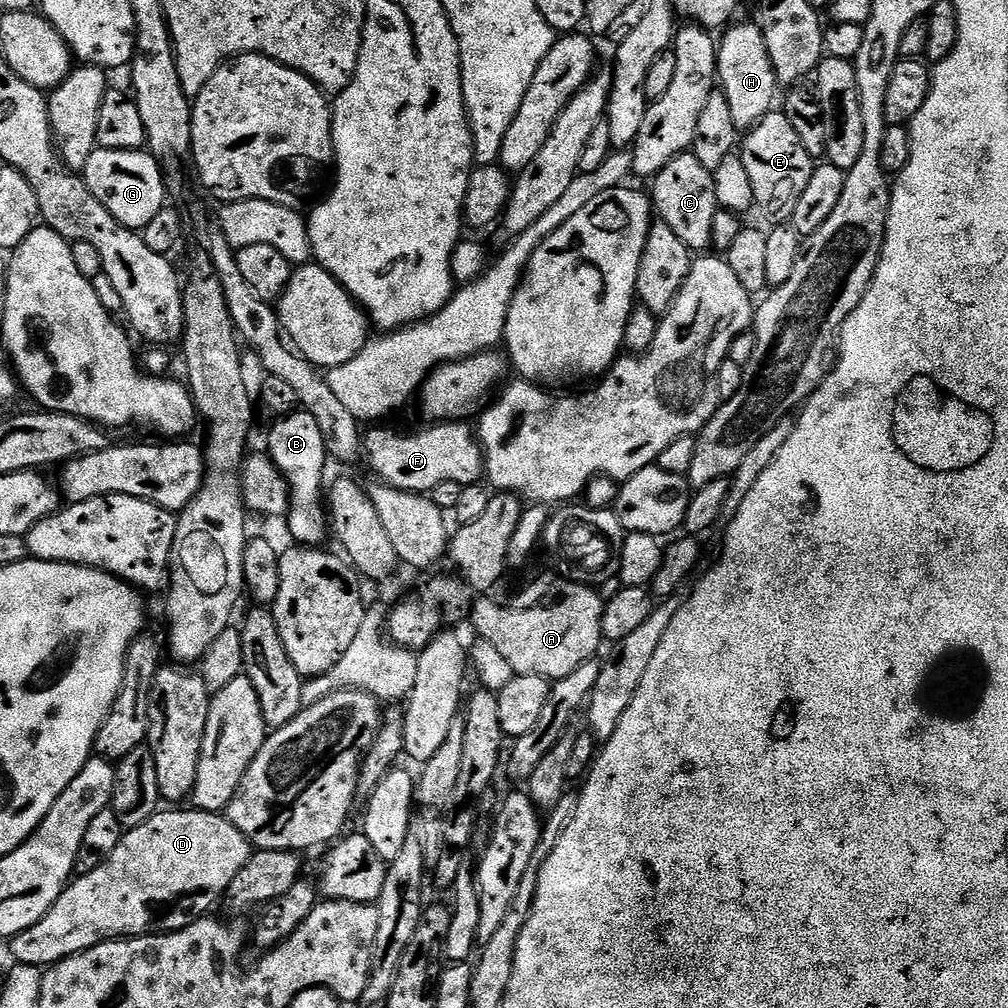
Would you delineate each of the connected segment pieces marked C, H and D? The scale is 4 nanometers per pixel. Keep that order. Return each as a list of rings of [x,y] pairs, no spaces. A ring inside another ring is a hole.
[[[689,150],[674,158],[651,181],[650,199],[655,215],[693,253],[700,254],[712,248],[714,216],[718,211],[716,203],[716,177],[702,162],[698,162],[695,152]]]
[[[733,23],[723,33],[724,37],[722,35],[719,37],[716,49],[718,54],[716,75],[719,91],[723,92],[726,100],[730,102],[730,114],[734,117],[734,126],[737,130],[751,130],[773,111],[775,104],[772,103],[775,102],[778,91],[776,71],[770,62],[770,54],[766,50],[766,38],[759,23],[735,24]]]
[[[199,810],[168,811],[172,812],[157,811],[144,824],[127,829],[114,854],[107,856],[90,874],[76,876],[39,922],[11,937],[12,960],[44,970],[59,960],[90,950],[103,940],[177,932],[207,917],[211,913],[208,911],[221,903],[230,882],[234,882],[234,874],[246,866],[254,849],[223,815]]]

